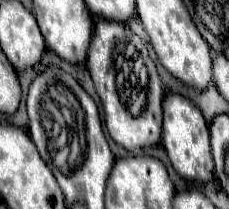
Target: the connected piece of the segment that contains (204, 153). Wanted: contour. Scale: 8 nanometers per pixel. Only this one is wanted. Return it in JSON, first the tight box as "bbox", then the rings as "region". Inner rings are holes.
{"bbox":[161,95,213,183],"region":[[[167,95],[163,103],[163,133],[161,143],[175,173],[187,181],[207,183],[213,179],[213,157],[209,145],[209,129],[201,111],[181,95]]]}

